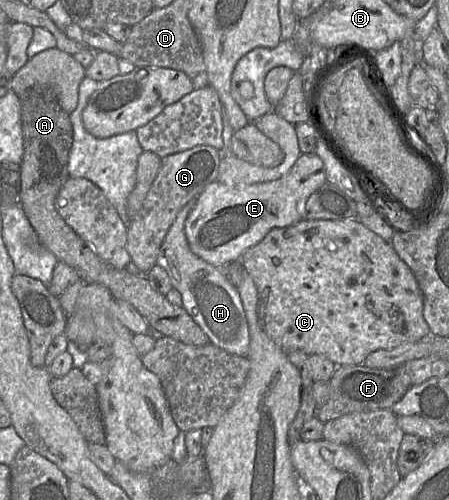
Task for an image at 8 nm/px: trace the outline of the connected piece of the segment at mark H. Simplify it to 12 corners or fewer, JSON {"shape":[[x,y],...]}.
{"shape":[[192,199],[157,264],[182,307],[229,354],[250,334],[238,289],[186,238]]}

